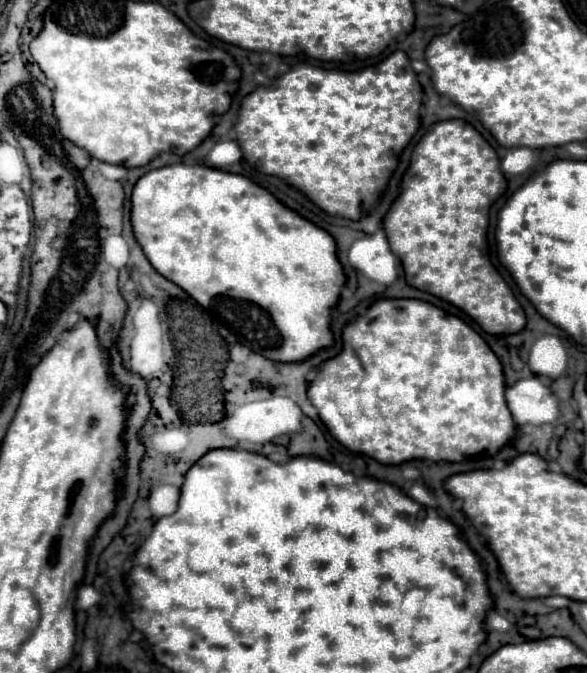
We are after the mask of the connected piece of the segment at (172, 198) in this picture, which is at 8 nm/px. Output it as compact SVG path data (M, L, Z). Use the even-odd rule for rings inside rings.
M170 164L170 166L162 166L162 168L146 172L134 184L130 204L132 204L130 220L132 220L134 238L140 244L140 248L144 250L144 254L150 260L150 264L154 266L154 270L158 274L162 274L164 278L172 280L174 284L178 284L182 290L186 290L200 306L210 310L210 314L216 320L220 318L222 326L226 326L236 336L238 342L242 342L244 346L250 346L252 350L256 350L258 354L262 354L262 356L266 356L270 360L280 360L280 362L300 362L300 360L312 356L316 350L320 350L324 346L332 346L330 310L336 306L340 288L344 286L346 278L344 278L344 270L342 270L342 266L338 264L338 258L336 258L336 242L326 230L316 228L312 222L300 218L296 212L282 206L268 190L254 184L252 180L248 180L248 178L244 178L240 174L230 174L230 172L224 172L224 170L218 170L218 168L198 166L198 164L194 164L194 166Z

